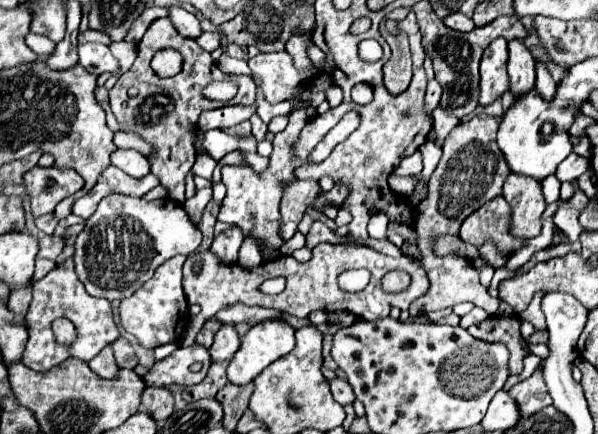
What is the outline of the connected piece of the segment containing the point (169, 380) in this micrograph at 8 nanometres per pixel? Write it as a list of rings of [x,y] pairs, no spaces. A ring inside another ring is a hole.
[[[194,343],[190,347],[180,347],[172,355],[168,355],[162,361],[156,361],[154,367],[144,375],[146,385],[162,387],[162,385],[196,385],[206,377],[206,371],[210,367],[210,355],[208,349]],[[202,363],[202,369],[192,373],[190,365]]]

